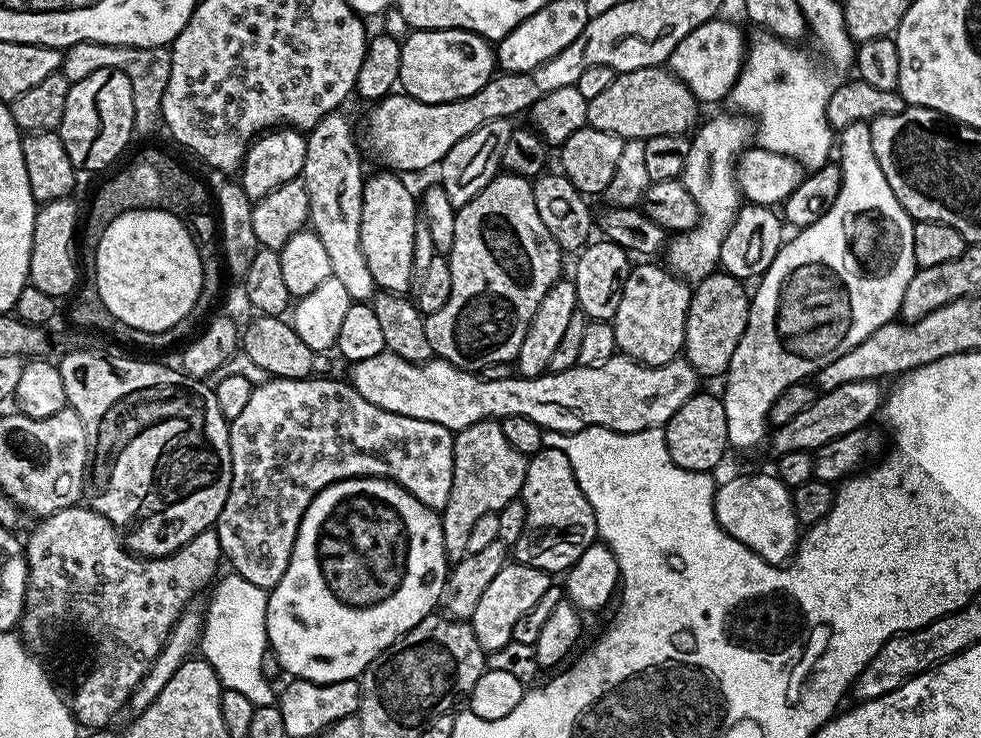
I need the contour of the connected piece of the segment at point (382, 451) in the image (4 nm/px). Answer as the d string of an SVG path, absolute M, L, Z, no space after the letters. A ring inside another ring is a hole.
M268 378L263 381L265 384L257 383L246 401L246 407L228 425L232 485L214 530L218 534L223 559L232 563L231 571L265 590L275 588L282 574L286 574L298 526L310 502L334 482L359 476L392 480L414 494L418 502L437 510L443 510L446 498L450 498L450 482L454 478L454 434L450 429L438 426L438 422L406 418L402 414L382 410L382 406L366 402L351 383L316 379Z

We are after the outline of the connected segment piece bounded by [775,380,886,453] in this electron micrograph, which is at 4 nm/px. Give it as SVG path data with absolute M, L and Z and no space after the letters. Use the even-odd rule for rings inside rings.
M863 380L862 382L846 382L846 386L838 386L838 390L820 392L802 414L794 418L784 429L775 433L776 440L784 450L794 452L815 453L816 449L826 446L834 438L842 438L842 434L850 434L850 430L858 430L869 423L872 415L881 411L886 395L881 381Z

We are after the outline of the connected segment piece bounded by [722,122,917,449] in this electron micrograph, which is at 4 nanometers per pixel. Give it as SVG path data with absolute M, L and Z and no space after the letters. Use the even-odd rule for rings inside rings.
M850 122L850 126L839 129L838 148L839 144L840 189L835 200L817 215L813 224L799 229L793 240L791 237L780 247L780 252L774 258L772 265L764 271L763 276L759 277L758 283L755 285L755 287L757 286L756 293L754 291L751 293L746 330L734 350L734 358L730 362L726 379L723 381L725 384L722 399L726 410L726 430L728 431L728 443L733 449L756 448L763 442L764 431L769 431L770 428L768 422L770 406L774 406L778 394L782 394L782 390L786 390L786 386L799 384L815 377L816 373L822 370L822 366L830 366L830 362L834 362L834 358L842 358L842 354L846 354L846 350L854 350L854 346L858 346L858 342L862 342L862 338L870 338L870 334L874 334L874 330L878 330L878 326L893 323L902 306L906 286L910 286L910 278L917 270L914 262L914 221L908 211L898 202L894 190L890 190L890 182L886 182L886 174L882 174L882 166L878 166L878 158L874 154L874 146L872 145L871 123Z

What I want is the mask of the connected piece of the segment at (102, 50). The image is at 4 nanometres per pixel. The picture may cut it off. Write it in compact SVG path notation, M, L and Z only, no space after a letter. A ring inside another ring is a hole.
M87 40L63 49L60 71L73 84L86 78L86 74L94 74L94 70L103 68L122 70L122 74L130 78L130 86L134 94L134 132L137 137L140 137L161 131L164 123L162 94L166 94L166 82L170 82L171 65L172 53L167 47L133 48L130 44L99 44Z

